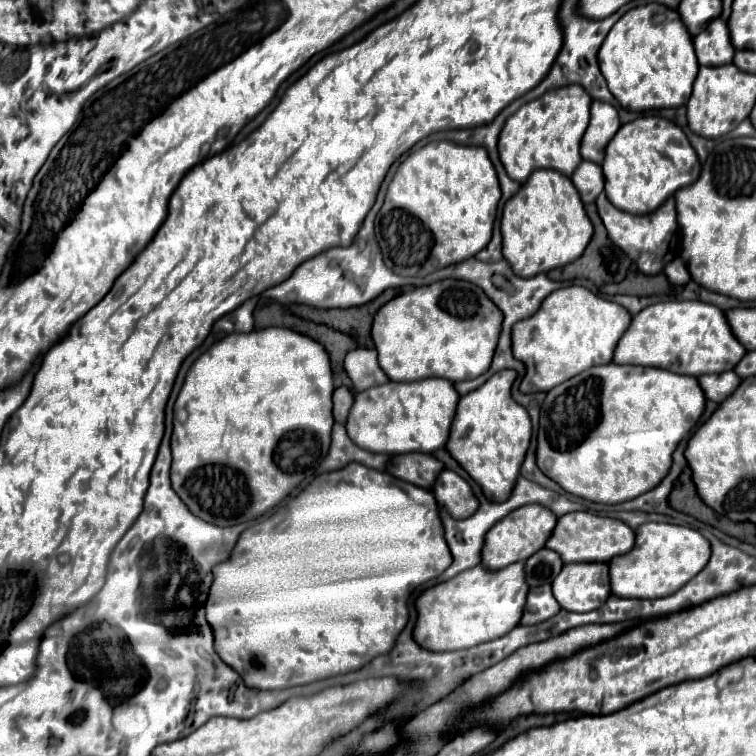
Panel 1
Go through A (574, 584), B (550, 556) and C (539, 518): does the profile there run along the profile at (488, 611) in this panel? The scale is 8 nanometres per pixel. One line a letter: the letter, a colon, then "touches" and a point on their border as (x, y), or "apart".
A: apart
B: touches (526, 575)
C: touches (501, 567)

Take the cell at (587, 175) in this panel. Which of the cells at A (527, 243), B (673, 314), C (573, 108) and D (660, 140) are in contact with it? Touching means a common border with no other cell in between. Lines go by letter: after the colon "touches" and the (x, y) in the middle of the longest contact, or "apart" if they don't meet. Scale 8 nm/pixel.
A: touches (577, 190)
B: apart
C: touches (578, 167)
D: touches (603, 177)

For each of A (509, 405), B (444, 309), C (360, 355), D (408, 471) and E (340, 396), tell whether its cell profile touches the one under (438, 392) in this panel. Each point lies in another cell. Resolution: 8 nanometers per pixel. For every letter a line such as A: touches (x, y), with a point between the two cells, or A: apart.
A: touches (453, 421)
B: touches (424, 378)
C: touches (371, 387)
D: touches (412, 452)
E: touches (351, 408)

